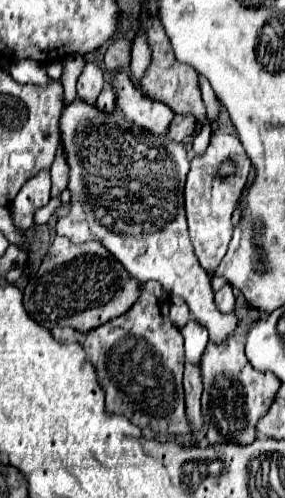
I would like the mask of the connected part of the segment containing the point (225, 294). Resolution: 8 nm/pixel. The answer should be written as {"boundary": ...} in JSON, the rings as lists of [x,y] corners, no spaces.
{"boundary":[[[226,283],[218,293],[216,293],[216,305],[222,313],[230,313],[234,311],[234,293],[232,293],[232,285]]]}

